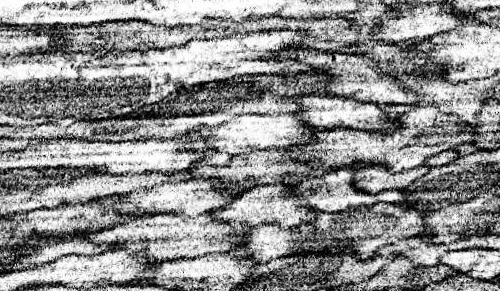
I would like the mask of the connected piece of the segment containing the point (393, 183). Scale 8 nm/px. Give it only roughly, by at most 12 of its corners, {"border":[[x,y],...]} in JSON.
{"border":[[427,166],[403,174],[385,168],[355,168],[355,186],[367,194],[403,190]]}

